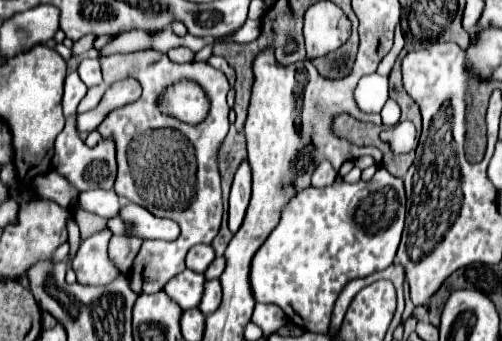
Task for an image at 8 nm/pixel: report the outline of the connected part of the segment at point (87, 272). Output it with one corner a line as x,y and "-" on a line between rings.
102,229
92,237
84,239
72,259
72,269
76,271
78,283
82,285
108,285
120,271
110,263
108,241
112,239
110,229

